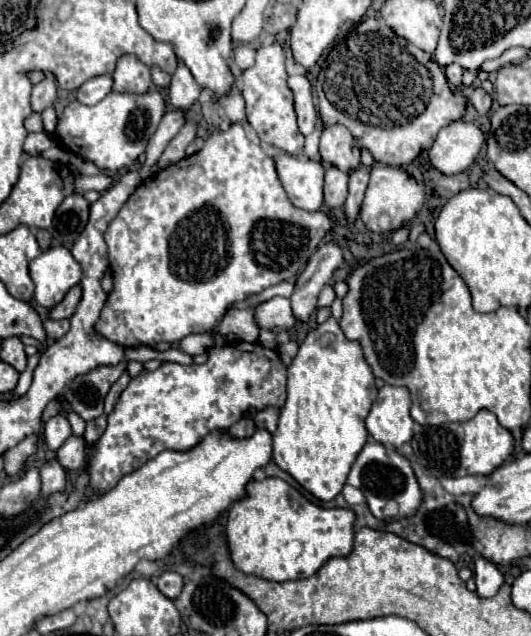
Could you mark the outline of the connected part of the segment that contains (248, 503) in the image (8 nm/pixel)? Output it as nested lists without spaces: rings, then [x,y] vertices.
[[[281,478],[253,480],[247,486],[247,498],[231,506],[227,518],[227,544],[237,570],[265,580],[299,580],[313,576],[331,558],[349,556],[353,552],[353,522],[355,514],[347,508],[319,508],[303,498]]]

